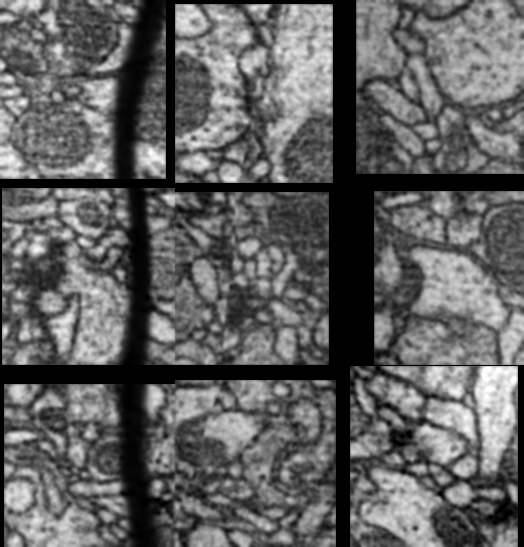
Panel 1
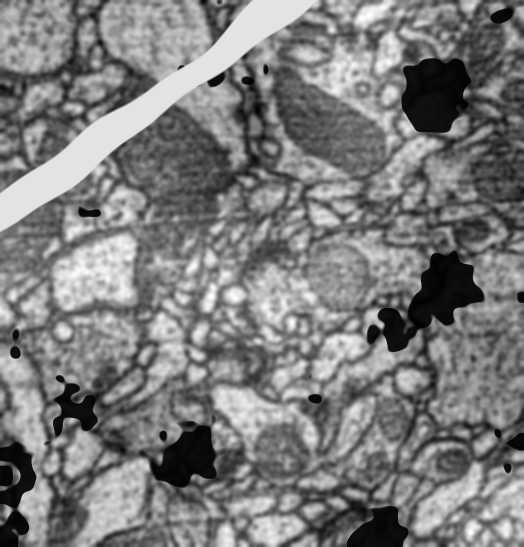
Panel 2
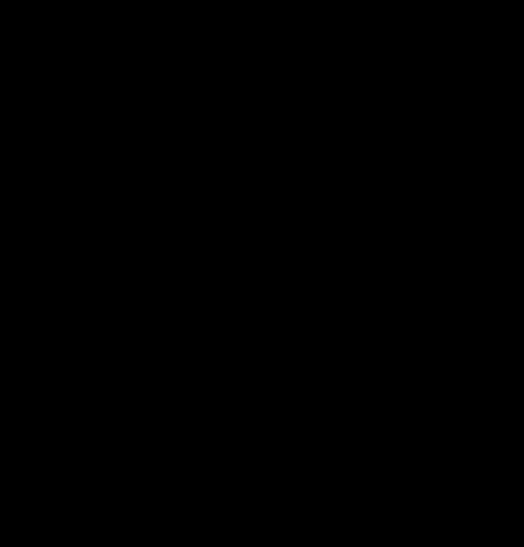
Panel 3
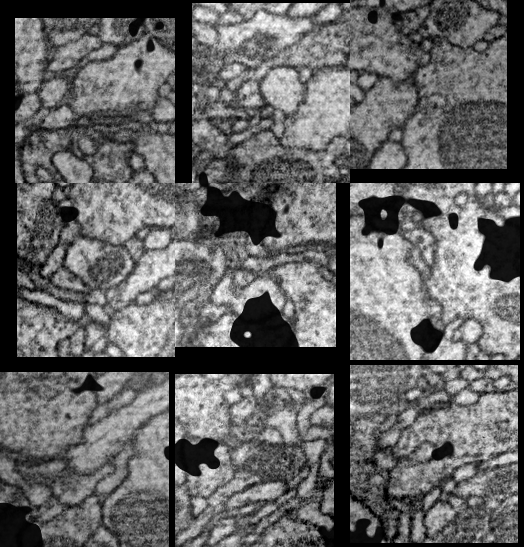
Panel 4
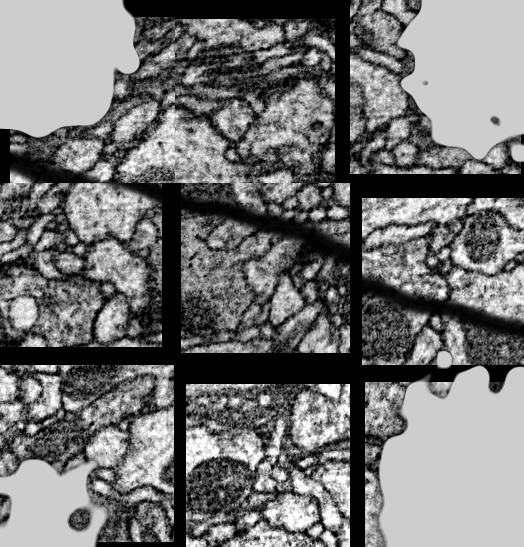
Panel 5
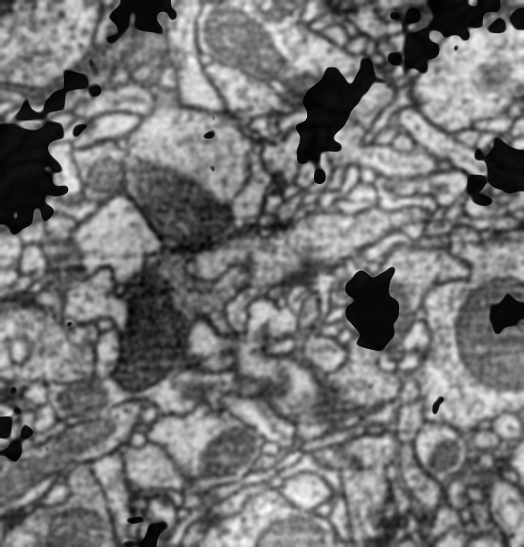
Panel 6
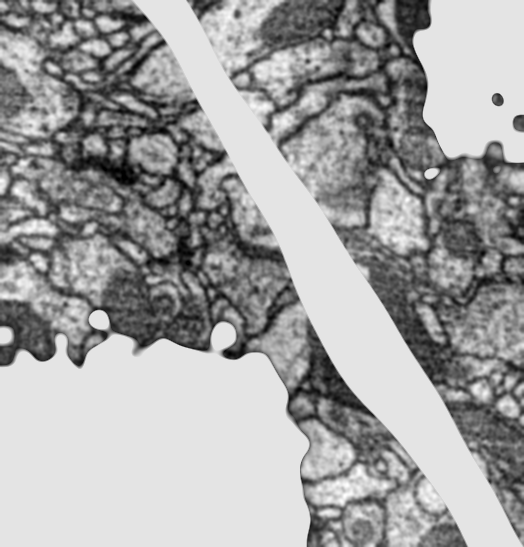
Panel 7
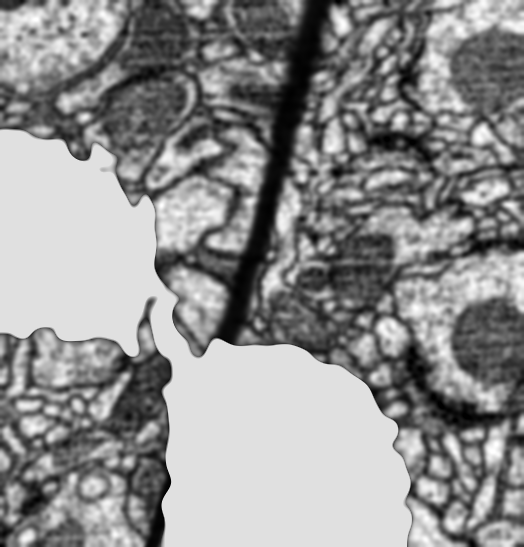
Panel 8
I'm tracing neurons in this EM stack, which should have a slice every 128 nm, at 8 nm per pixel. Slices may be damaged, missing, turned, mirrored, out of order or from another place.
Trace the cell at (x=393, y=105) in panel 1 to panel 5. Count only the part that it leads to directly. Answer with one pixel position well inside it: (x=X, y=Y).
(x=78, y=156)

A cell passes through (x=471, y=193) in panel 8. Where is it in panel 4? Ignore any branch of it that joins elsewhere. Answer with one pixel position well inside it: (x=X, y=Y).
(x=476, y=276)

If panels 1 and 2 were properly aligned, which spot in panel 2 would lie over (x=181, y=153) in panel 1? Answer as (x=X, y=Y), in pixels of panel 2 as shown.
(x=312, y=179)

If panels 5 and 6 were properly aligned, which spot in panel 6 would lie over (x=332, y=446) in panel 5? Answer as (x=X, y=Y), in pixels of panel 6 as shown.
(x=329, y=427)

